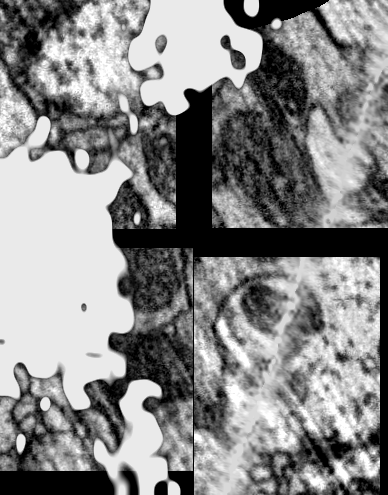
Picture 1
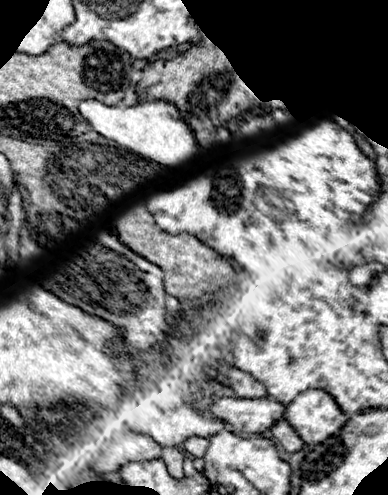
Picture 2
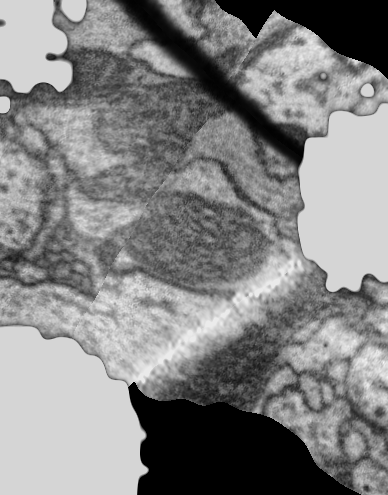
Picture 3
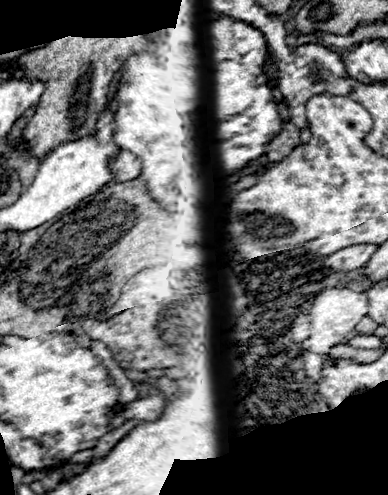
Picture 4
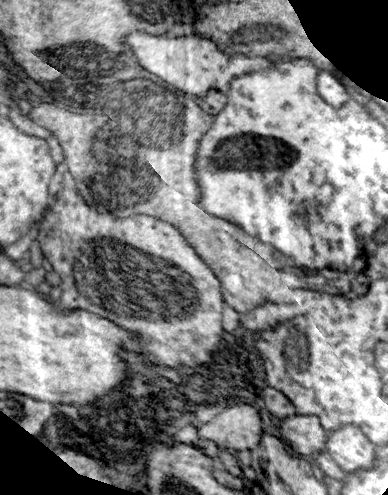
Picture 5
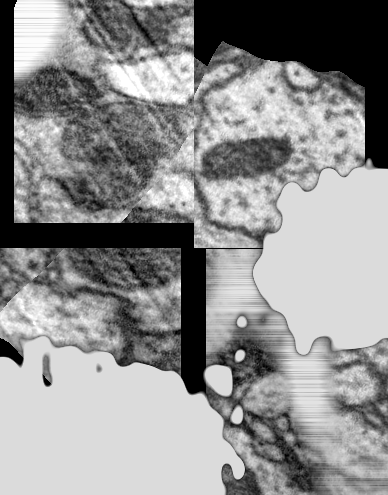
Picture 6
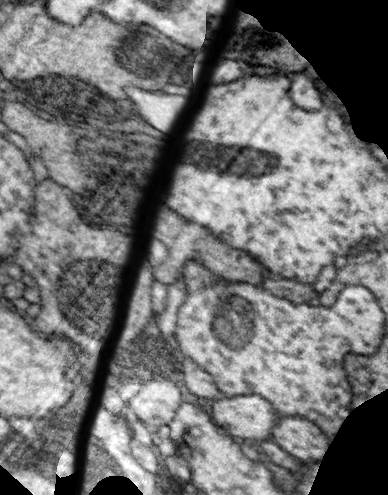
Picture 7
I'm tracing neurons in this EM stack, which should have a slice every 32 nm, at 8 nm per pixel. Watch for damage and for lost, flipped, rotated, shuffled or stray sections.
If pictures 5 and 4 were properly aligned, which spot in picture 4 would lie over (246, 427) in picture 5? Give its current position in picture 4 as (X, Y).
(342, 305)

